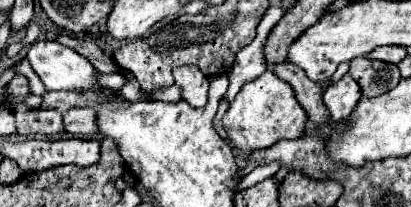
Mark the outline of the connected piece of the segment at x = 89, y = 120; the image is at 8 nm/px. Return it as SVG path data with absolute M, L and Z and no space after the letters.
M68 110L64 114L64 126L74 136L98 136L98 118L94 110Z

